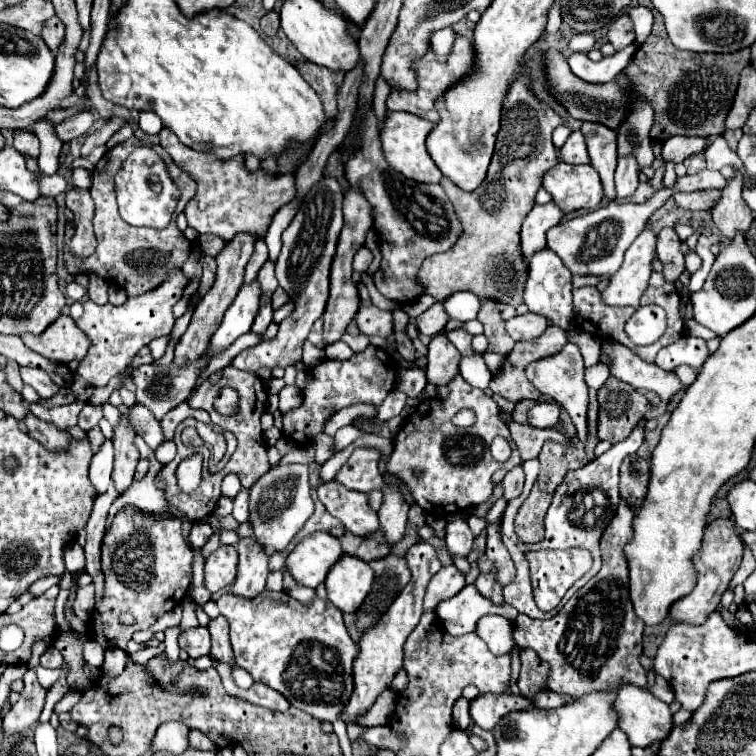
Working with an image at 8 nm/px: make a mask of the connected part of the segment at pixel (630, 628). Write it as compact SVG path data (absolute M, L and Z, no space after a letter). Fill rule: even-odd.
M621 500L619 510L601 536L603 566L573 598L549 620L535 620L525 614L515 618L515 640L519 648L533 648L541 660L549 662L549 690L585 696L593 692L613 692L619 684L631 682L647 686L647 672L639 664L643 622L633 612L629 598L629 562L625 546L633 538L633 510Z

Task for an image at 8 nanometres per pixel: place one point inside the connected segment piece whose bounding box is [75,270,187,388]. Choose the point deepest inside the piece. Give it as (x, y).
(117, 333)

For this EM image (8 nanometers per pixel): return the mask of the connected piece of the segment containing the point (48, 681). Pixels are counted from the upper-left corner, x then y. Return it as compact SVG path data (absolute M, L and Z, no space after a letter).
M38 665L35 669L37 679L41 686L45 688L45 690L49 690L49 688L59 680L62 675L64 669L60 667L58 669L46 669L41 665Z

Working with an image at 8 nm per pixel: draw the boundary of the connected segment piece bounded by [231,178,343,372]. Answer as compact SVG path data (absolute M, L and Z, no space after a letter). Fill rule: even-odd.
M323 178L303 198L293 222L283 232L283 248L275 262L279 286L285 292L289 292L289 296L295 300L295 312L281 322L275 338L271 340L263 338L259 344L239 352L231 360L233 368L257 372L259 368L271 368L271 370L277 366L287 368L297 360L301 360L303 342L307 340L313 322L321 318L329 296L329 266L335 254L339 232L343 228L341 204L343 204L343 190L335 178Z

